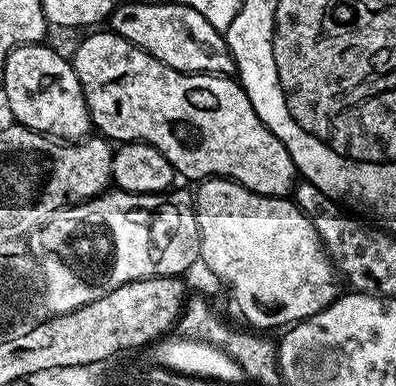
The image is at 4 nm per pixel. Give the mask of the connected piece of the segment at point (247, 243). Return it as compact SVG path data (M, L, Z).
M209 177L197 185L200 186L194 189L194 204L200 232L200 261L214 276L221 277L228 284L249 326L260 331L279 330L289 323L312 316L336 300L337 270L316 228L312 226L312 218L304 214L295 200L258 195L236 181L229 181L227 177Z

